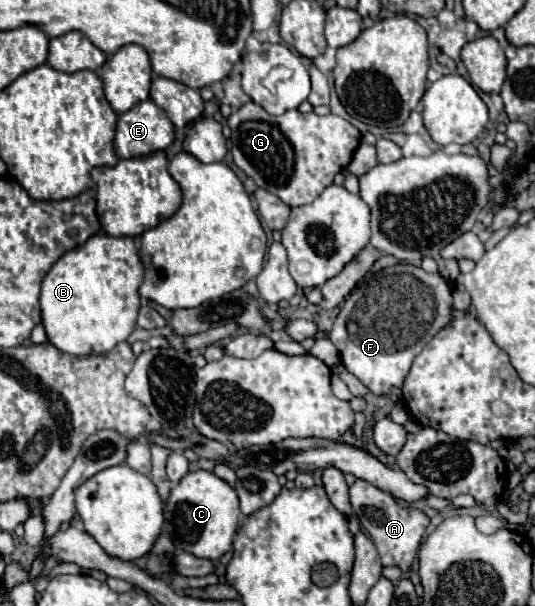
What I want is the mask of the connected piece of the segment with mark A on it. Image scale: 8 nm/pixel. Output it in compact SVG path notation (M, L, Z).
M357 479L351 485L351 505L353 505L353 511L357 513L363 529L371 535L371 539L379 551L383 567L397 567L397 569L401 569L401 573L411 571L411 563L417 557L417 549L419 549L425 529L429 525L429 517L415 507L399 505L393 495L389 495L361 479Z

